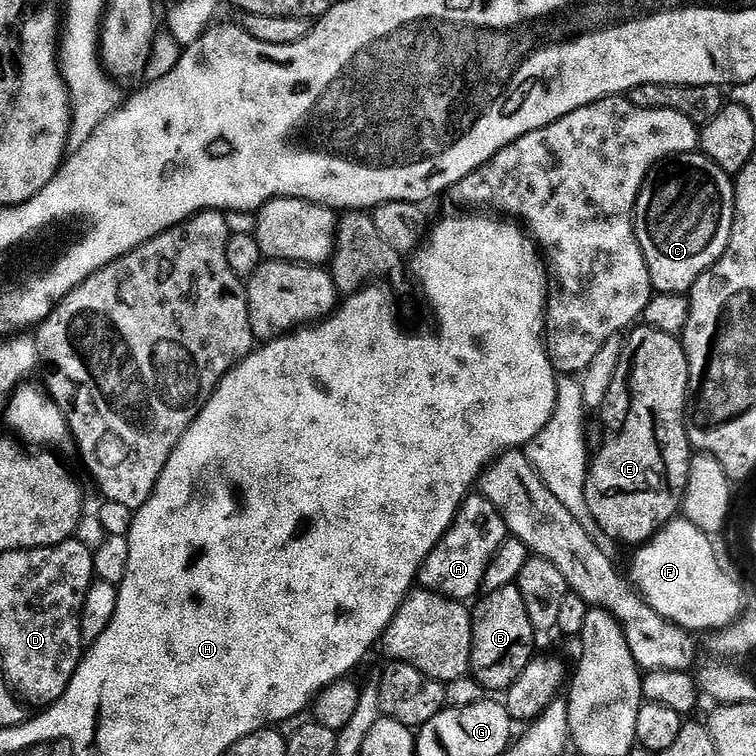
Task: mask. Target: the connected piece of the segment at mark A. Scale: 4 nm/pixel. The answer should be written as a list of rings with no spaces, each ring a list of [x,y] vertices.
[[[465,496],[439,546],[421,564],[419,587],[461,602],[471,601],[471,596],[479,597],[484,586],[486,570],[502,542],[509,539],[509,536],[502,514],[485,496]]]

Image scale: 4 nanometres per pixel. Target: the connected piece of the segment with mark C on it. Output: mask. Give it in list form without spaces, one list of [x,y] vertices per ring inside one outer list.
[[[684,152],[653,168],[636,200],[634,227],[657,293],[691,293],[701,274],[722,258],[730,242],[735,209],[733,177],[703,152]]]

